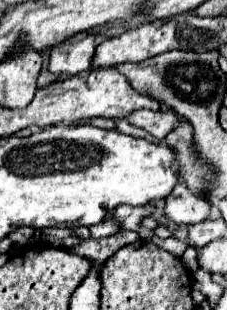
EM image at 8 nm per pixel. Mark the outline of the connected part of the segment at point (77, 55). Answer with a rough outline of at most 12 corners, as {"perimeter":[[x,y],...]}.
{"perimeter":[[96,36],[50,50],[48,70],[70,78],[90,70]]}

